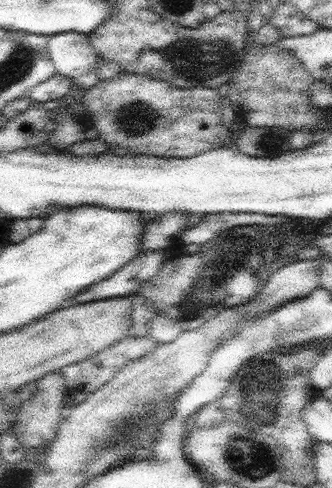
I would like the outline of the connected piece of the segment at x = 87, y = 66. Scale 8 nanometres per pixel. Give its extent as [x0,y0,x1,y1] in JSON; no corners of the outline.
[48,32,103,90]

